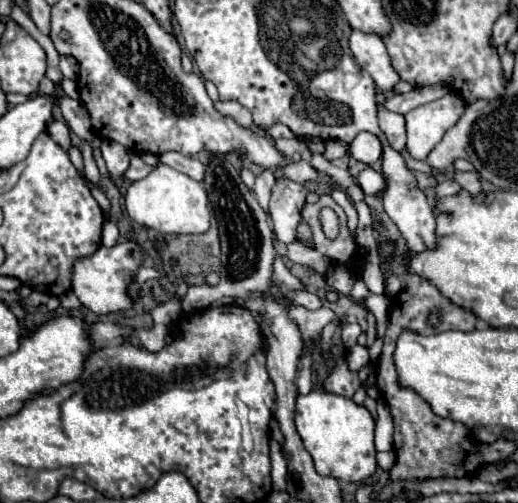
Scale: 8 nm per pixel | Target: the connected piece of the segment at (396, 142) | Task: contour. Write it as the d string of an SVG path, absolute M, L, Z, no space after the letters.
M379 107L379 127L395 151L405 151L405 117Z

